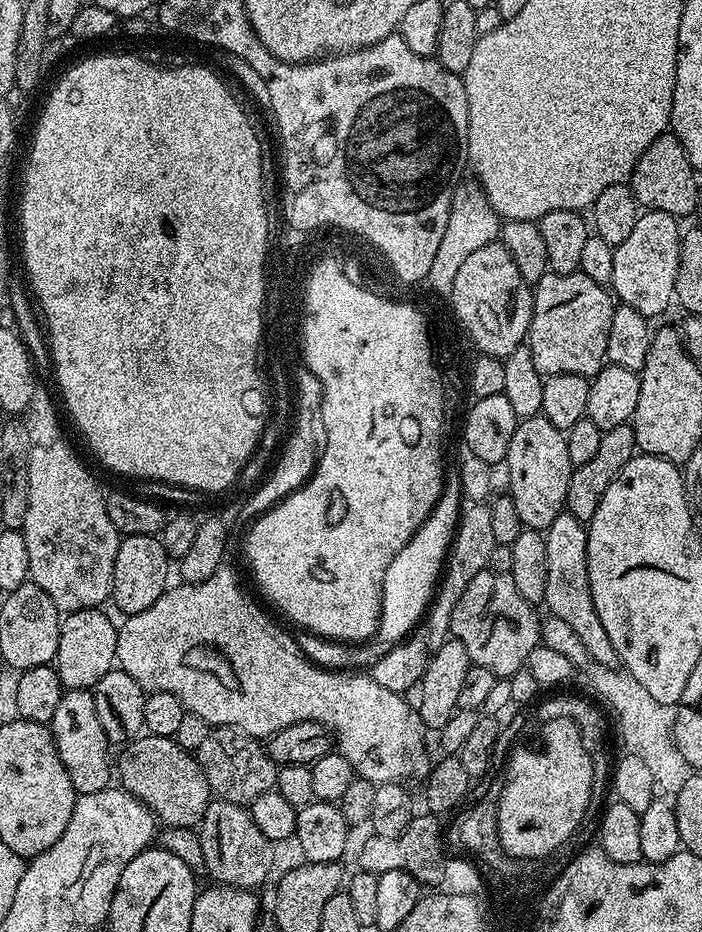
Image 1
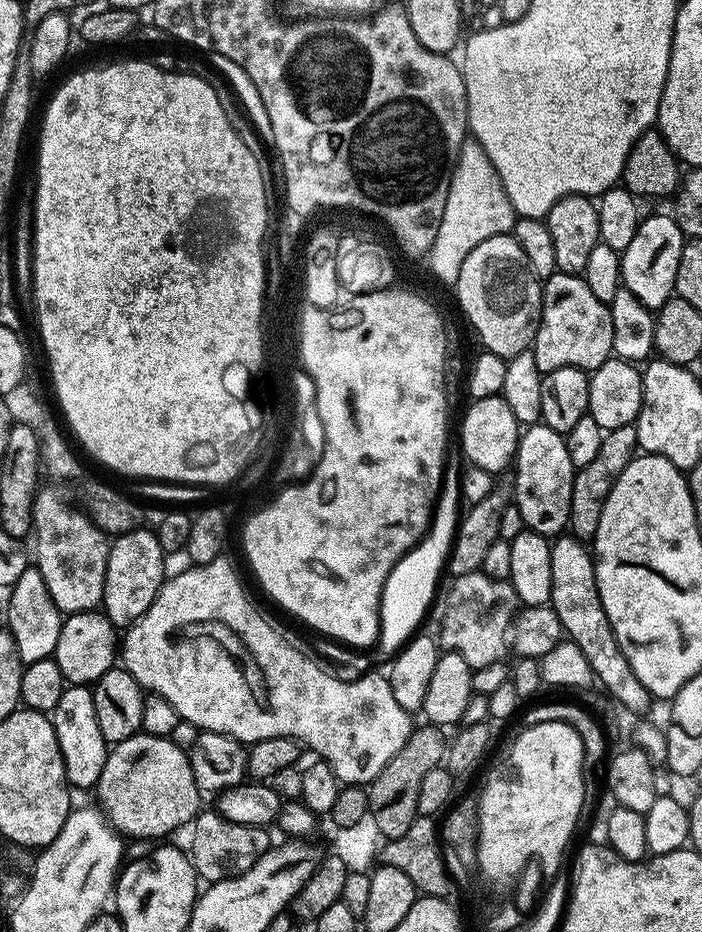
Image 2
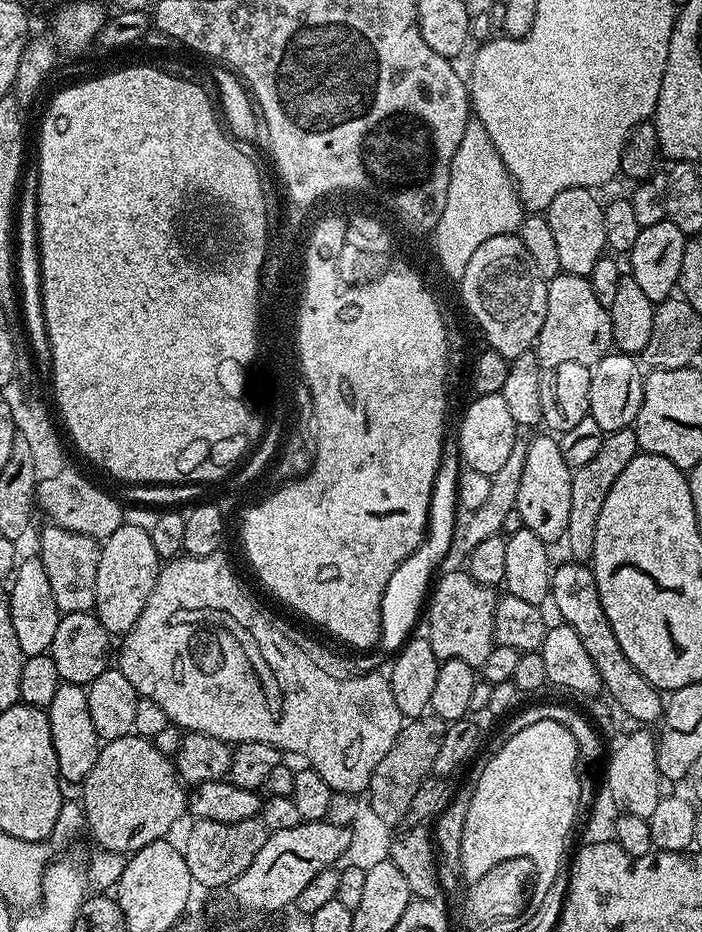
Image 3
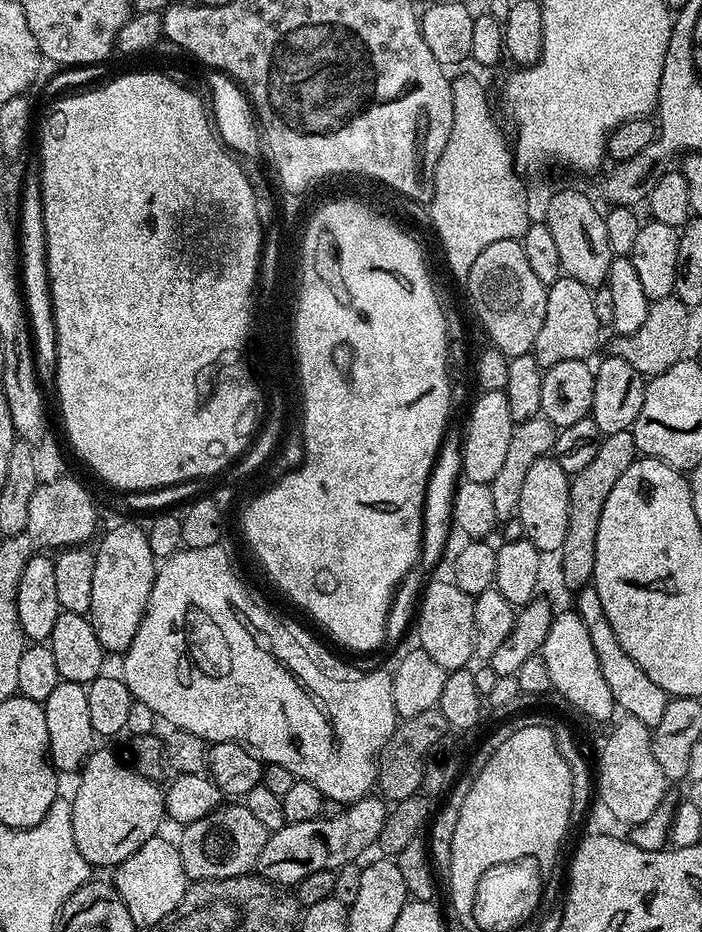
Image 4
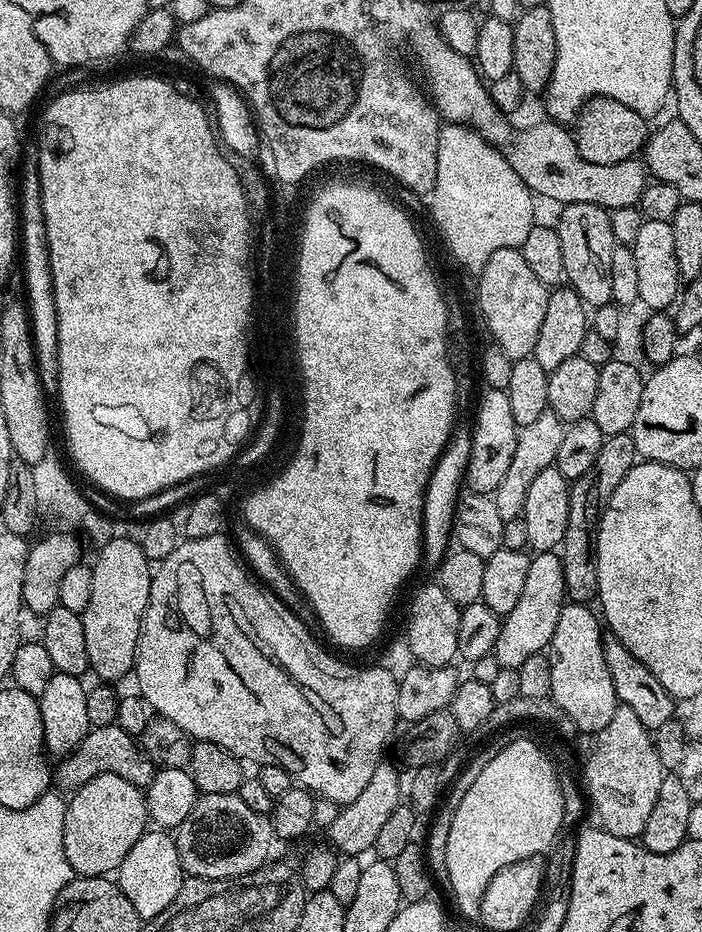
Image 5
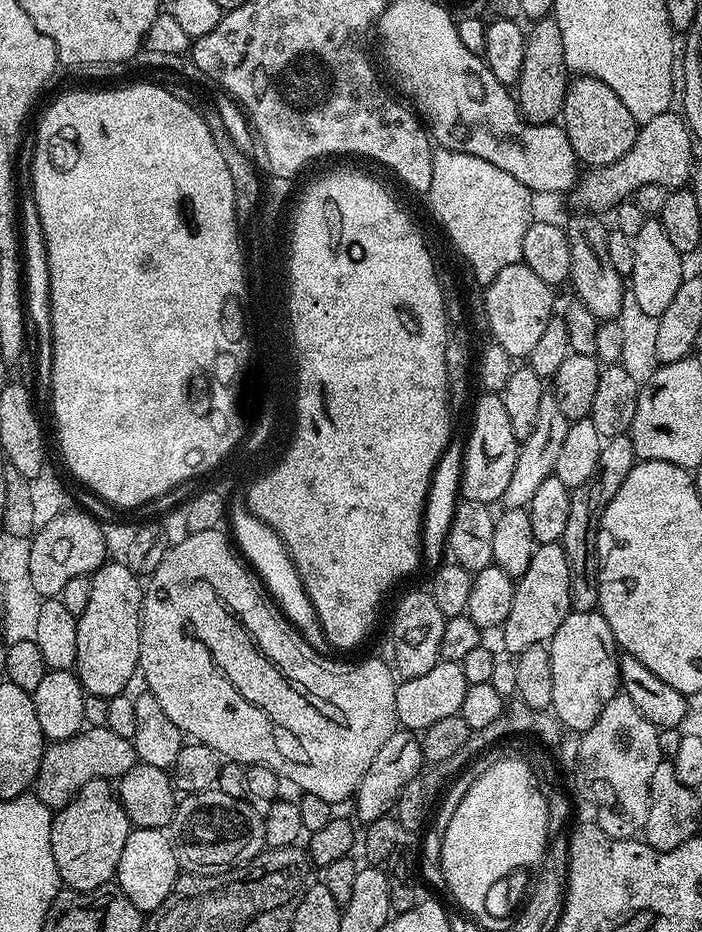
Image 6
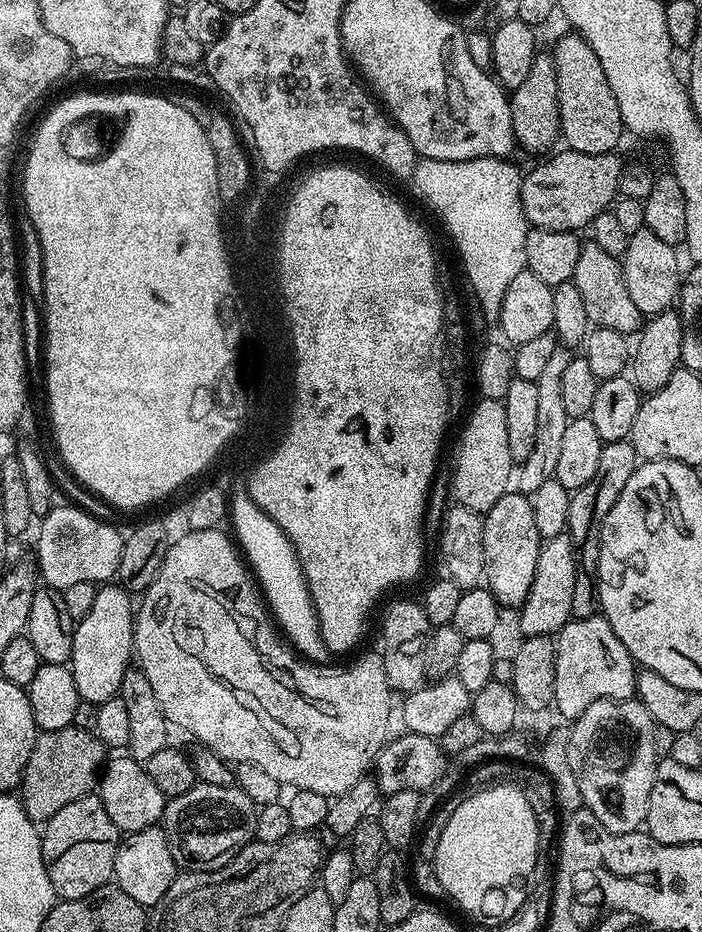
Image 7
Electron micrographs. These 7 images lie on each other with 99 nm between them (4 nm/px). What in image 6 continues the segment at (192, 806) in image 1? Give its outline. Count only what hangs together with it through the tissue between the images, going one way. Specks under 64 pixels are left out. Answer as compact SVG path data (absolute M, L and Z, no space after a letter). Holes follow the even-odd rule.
M106 780L86 782L76 797L52 818L50 850L54 850L54 866L58 866L61 885L74 892L89 892L109 883L115 877L118 858L122 858L122 846L126 846L126 838L132 829L117 789Z

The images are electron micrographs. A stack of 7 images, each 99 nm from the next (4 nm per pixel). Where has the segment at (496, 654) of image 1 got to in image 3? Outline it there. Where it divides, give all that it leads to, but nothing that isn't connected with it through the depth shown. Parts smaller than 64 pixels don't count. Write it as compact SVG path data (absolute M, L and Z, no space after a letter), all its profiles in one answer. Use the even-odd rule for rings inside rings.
M466 570L448 572L439 580L440 577L426 600L426 639L440 661L461 660L474 669L483 669L486 658L490 658L494 647L492 635L497 593L474 582L474 578L470 578Z

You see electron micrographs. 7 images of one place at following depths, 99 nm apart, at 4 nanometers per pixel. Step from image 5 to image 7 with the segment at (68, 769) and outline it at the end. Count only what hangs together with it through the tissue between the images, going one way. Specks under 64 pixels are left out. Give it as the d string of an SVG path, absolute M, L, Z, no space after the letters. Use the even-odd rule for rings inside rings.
M75 726L40 732L34 742L34 750L30 750L30 762L26 762L24 778L18 789L28 817L37 822L47 822L62 810L62 806L74 802L74 798L89 795L97 787L105 763L106 749L95 732Z

